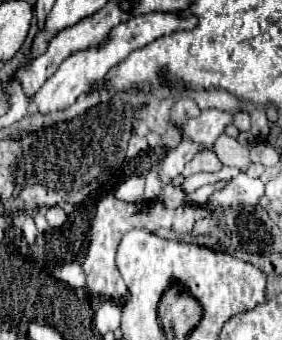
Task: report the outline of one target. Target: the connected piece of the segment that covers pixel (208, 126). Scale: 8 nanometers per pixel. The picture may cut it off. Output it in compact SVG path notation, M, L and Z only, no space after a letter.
M207 109L201 111L199 117L187 119L185 125L181 127L183 139L189 139L197 145L201 145L203 151L213 149L215 139L225 131L225 127L233 123L233 115L221 109Z

